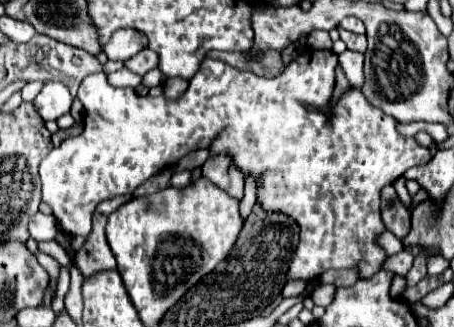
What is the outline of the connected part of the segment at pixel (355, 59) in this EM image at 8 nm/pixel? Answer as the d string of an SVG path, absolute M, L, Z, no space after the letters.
M347 49L339 55L339 65L343 67L345 77L349 79L349 83L355 89L361 89L363 81L365 81L365 77L363 77L363 55L361 53L351 53Z

